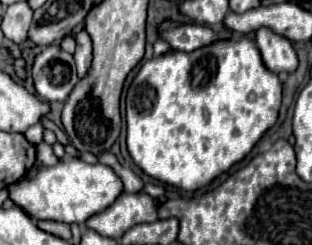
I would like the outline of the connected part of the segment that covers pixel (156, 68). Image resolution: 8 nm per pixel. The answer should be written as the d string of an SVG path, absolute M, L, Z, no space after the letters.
M251 38L215 42L195 52L169 52L147 60L127 92L127 150L133 162L151 178L189 192L205 188L217 176L241 162L257 140L277 122L281 82L269 72Z

